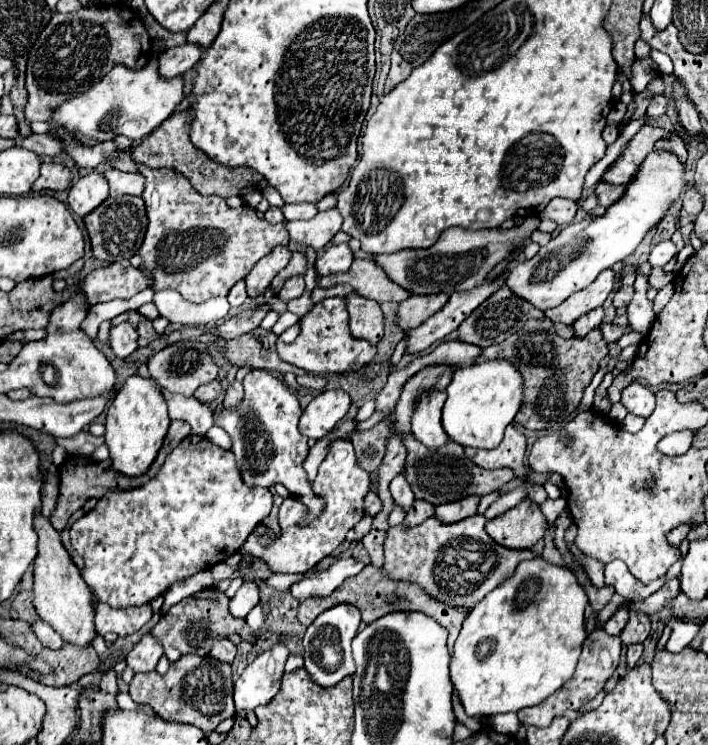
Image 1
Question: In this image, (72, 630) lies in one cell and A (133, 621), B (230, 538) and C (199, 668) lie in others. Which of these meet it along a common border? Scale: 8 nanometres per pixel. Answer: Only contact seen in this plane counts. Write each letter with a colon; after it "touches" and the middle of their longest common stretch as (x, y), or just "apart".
A: touches (93, 619)
B: touches (88, 585)
C: apart

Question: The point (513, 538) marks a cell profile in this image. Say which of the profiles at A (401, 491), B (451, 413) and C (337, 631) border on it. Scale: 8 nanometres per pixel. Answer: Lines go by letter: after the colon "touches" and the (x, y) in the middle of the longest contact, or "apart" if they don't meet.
A: apart
B: apart
C: apart

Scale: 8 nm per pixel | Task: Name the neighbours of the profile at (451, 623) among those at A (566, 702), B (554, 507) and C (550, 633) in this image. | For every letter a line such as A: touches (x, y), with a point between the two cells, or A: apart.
A: apart
B: apart
C: touches (460, 628)

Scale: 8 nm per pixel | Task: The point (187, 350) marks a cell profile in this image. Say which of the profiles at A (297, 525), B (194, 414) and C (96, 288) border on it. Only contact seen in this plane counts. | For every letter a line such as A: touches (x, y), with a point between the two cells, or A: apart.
A: apart
B: touches (177, 393)
C: apart

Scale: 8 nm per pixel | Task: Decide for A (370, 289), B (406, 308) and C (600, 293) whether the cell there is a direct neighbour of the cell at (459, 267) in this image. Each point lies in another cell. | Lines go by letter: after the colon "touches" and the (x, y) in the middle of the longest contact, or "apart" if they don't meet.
A: touches (391, 277)
B: touches (431, 293)
C: apart

